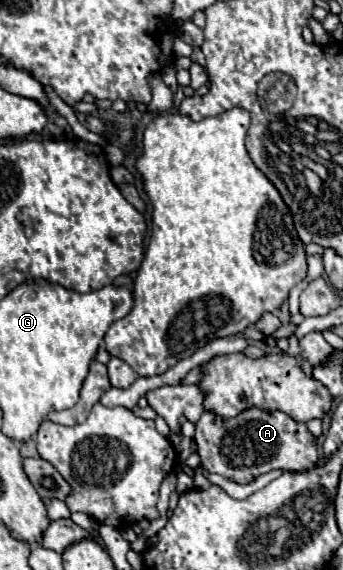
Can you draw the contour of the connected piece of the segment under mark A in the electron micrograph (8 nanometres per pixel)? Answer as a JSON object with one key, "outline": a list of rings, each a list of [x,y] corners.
{"outline":[[[250,408],[230,420],[218,420],[212,412],[204,412],[196,424],[194,440],[198,444],[202,468],[236,484],[250,484],[260,474],[276,468],[304,470],[318,460],[316,440],[308,432],[306,424],[290,420],[284,412],[262,412],[258,408]]]}

